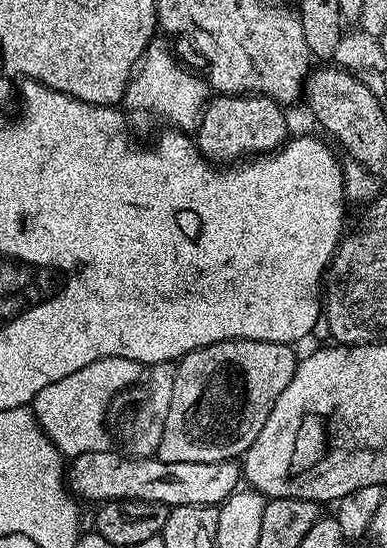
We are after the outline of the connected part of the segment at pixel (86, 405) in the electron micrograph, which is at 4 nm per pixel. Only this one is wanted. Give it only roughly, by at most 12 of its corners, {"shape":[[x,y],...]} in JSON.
{"shape":[[92,360],[32,409],[67,459],[104,452],[106,409],[144,367]]}

